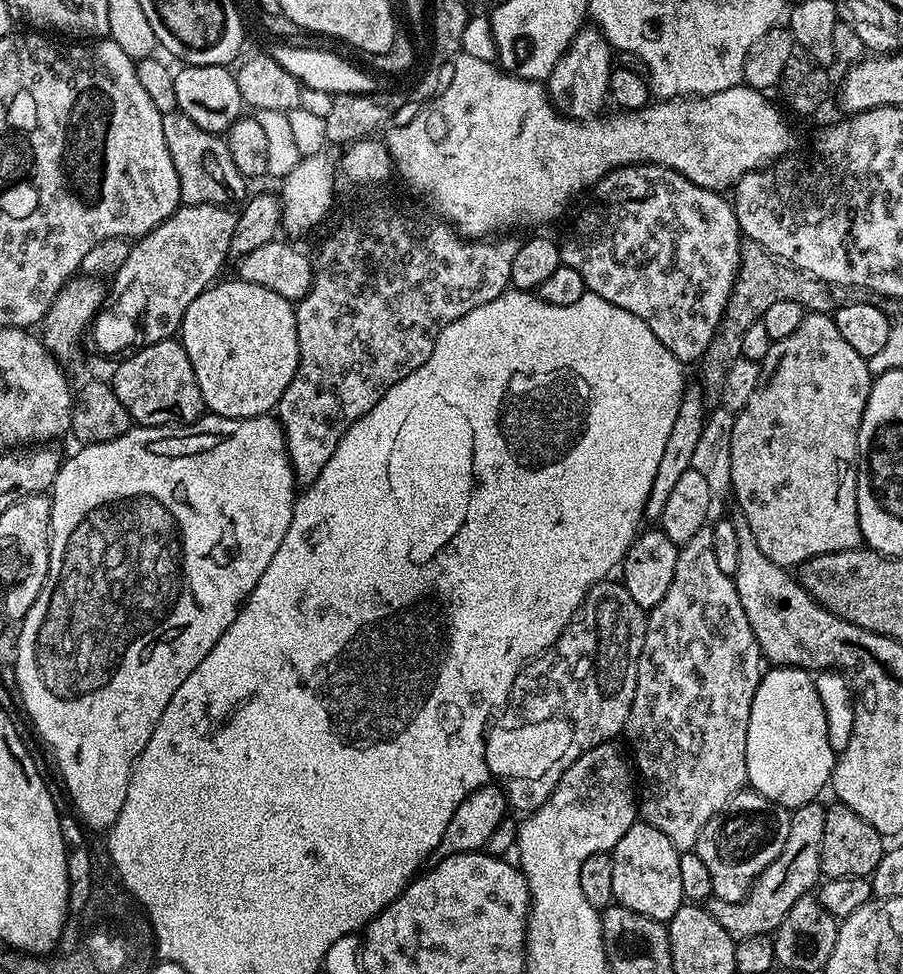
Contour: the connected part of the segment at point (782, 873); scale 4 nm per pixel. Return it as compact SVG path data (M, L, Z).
M813 802L795 809L792 812L792 825L790 834L786 838L786 846L782 846L782 854L774 858L774 862L770 862L766 870L762 870L762 874L748 891L747 898L738 902L709 899L706 904L707 912L736 942L751 936L767 936L775 933L782 918L790 914L790 906L794 906L794 902L798 902L803 896L809 895L821 879L820 851L822 850L822 834L825 830L825 805Z

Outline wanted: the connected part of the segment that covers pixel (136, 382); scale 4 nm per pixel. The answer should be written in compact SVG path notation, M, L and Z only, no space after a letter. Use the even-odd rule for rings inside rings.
M179 339L154 342L145 348L135 349L120 362L116 373L110 377L110 383L118 394L118 402L126 406L137 425L171 428L187 426L200 419L205 411L204 399L198 390L198 378L194 378L194 366L190 366L190 358Z

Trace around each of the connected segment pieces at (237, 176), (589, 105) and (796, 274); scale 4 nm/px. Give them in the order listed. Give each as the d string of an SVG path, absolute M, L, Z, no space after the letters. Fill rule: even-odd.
M179 110L165 112L162 118L162 134L166 138L166 150L170 150L170 158L174 162L174 170L178 170L180 183L180 198L184 204L223 204L235 205L235 200L243 201L246 196L244 184L246 177L240 173L238 166L234 166L234 158L230 158L227 139L223 135L207 132L194 122L186 113Z
M585 26L580 29L546 81L548 94L557 112L578 121L595 117L599 113L596 111L603 106L604 100L606 104L608 96L608 83L614 67L612 55L614 49L599 28Z
M744 242L740 245L740 268L736 271L736 281L728 299L728 308L716 331L716 337L706 350L706 354L698 362L700 368L699 387L704 393L704 407L712 410L717 407L722 398L722 385L726 383L726 373L734 362L742 359L742 336L750 324L759 321L774 302L798 302L808 312L835 313L842 304L873 303L873 293L863 286L846 284L831 284L811 276L799 268L792 267L787 262L781 262L770 255L760 244Z

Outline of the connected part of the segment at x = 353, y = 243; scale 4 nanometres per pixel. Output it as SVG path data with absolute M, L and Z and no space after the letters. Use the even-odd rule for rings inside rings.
M372 200L369 204L354 209L345 218L337 240L324 240L320 244L320 257L315 257L312 266L312 288L295 305L300 355L298 370L274 409L284 431L284 441L288 443L288 457L292 463L292 472L296 476L297 485L307 486L315 482L318 474L322 474L322 466L330 462L330 454L334 454L346 430L350 430L350 426L358 418L365 416L382 398L382 394L386 394L386 390L394 386L394 382L406 378L406 374L418 370L418 366L422 366L422 362L430 358L438 334L442 334L442 330L450 326L450 322L470 314L470 310L478 310L478 306L486 306L486 302L494 302L494 298L509 291L512 282L510 266L514 262L514 254L518 254L520 249L519 239L506 236L510 234L501 235L499 238L465 238L443 216L425 208L420 204L395 204L392 200Z

